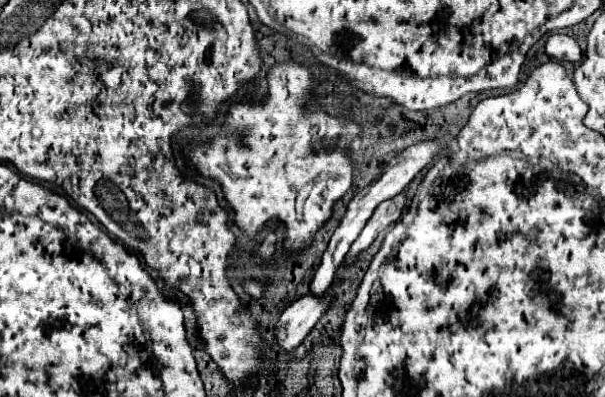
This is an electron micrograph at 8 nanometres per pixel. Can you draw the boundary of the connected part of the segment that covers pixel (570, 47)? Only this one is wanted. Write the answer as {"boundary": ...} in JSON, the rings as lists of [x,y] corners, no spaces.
{"boundary":[[[552,35],[548,41],[546,41],[546,53],[552,57],[552,59],[558,59],[558,61],[570,61],[570,63],[578,63],[582,59],[582,51],[576,43],[576,39],[568,37],[568,35]]]}

